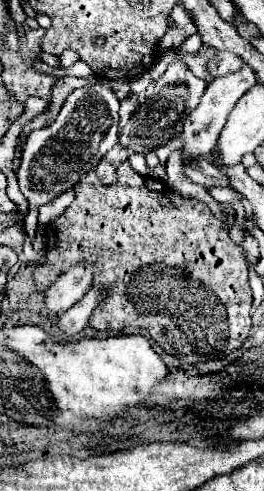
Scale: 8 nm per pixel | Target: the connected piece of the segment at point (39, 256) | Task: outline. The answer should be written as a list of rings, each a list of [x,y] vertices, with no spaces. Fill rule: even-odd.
[[[23,231],[23,235],[25,238],[24,246],[23,246],[23,257],[31,263],[36,263],[38,265],[43,265],[46,262],[46,254],[38,253],[33,251],[31,239],[28,234]]]

